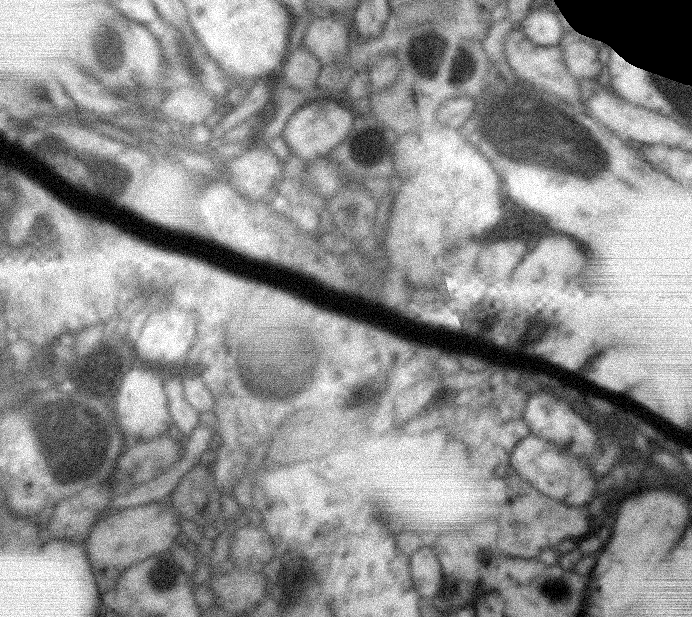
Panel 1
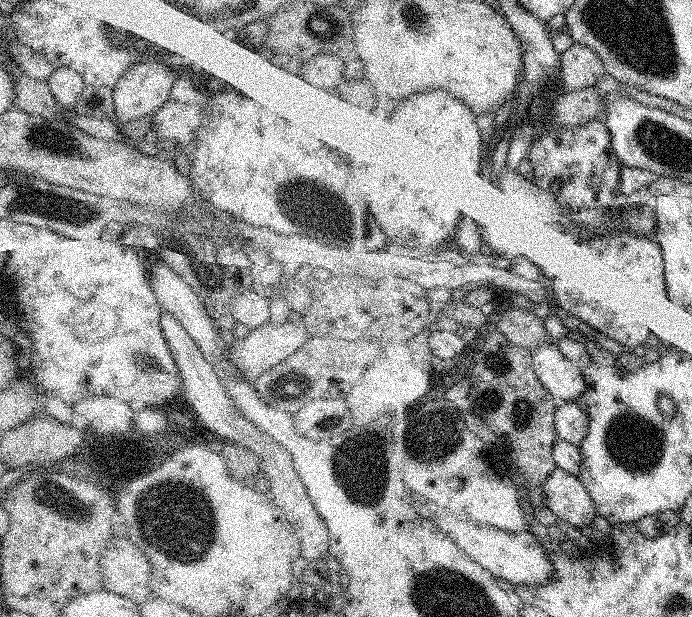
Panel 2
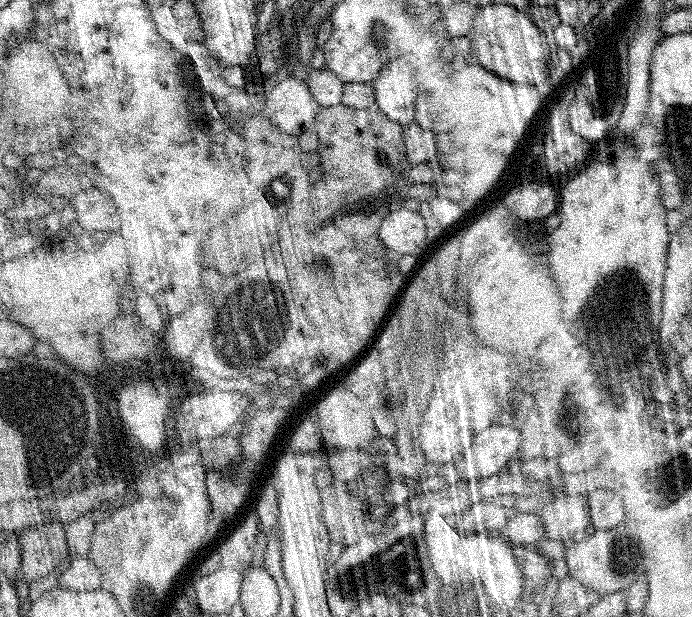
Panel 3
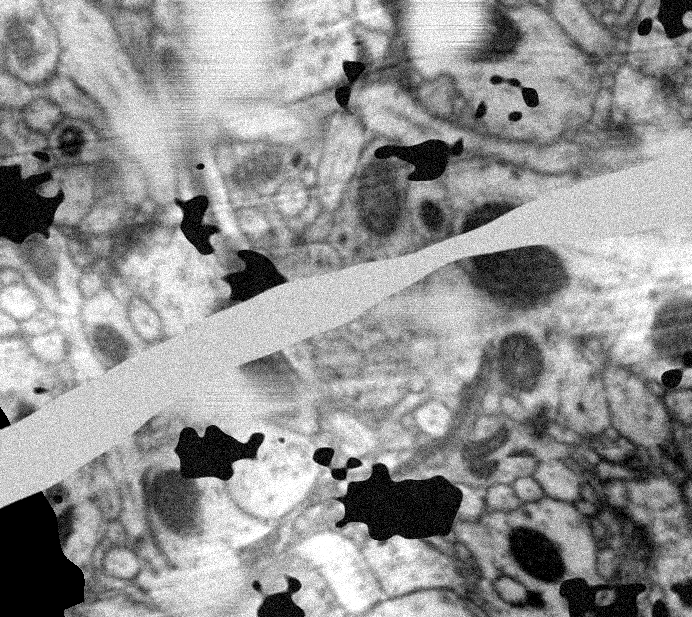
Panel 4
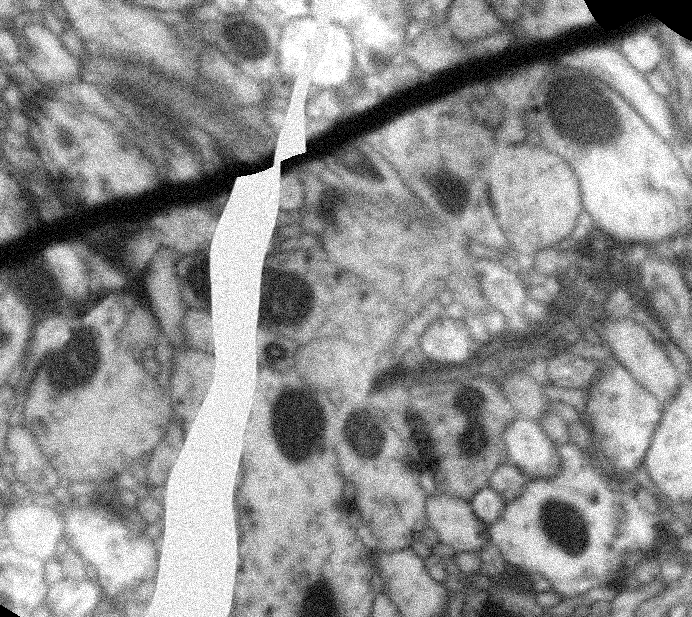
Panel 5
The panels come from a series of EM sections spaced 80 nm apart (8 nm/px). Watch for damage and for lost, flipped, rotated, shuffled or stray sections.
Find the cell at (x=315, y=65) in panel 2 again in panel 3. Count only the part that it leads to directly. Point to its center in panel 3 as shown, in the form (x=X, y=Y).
(x=488, y=452)

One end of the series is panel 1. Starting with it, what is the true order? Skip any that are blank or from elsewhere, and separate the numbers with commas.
1, 3, 5, 4, 2

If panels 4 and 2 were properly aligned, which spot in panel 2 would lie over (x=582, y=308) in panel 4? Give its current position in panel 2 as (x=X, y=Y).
(x=398, y=510)

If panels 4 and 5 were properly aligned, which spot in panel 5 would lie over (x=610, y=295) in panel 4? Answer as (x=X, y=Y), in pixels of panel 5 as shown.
(x=307, y=521)

